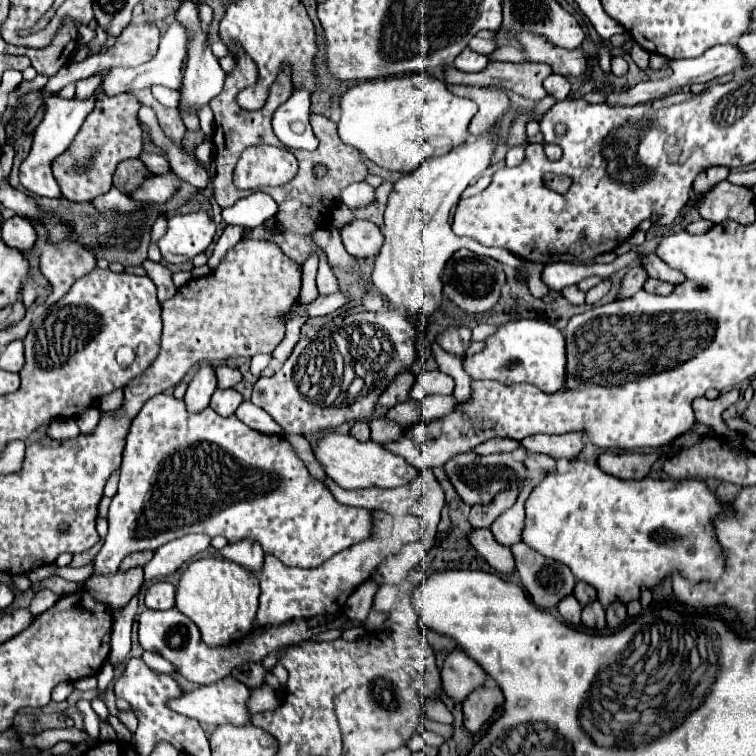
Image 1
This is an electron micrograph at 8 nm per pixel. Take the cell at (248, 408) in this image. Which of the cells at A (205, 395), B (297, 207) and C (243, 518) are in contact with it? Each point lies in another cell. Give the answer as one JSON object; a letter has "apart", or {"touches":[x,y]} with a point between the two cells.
{"A":"apart","B":"apart","C":{"touches":[256,429]}}

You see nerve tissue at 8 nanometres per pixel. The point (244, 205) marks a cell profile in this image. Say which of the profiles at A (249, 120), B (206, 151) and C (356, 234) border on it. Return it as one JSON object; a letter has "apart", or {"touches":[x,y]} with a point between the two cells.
{"A":{"touches":[235,201]},"B":"apart","C":"apart"}

